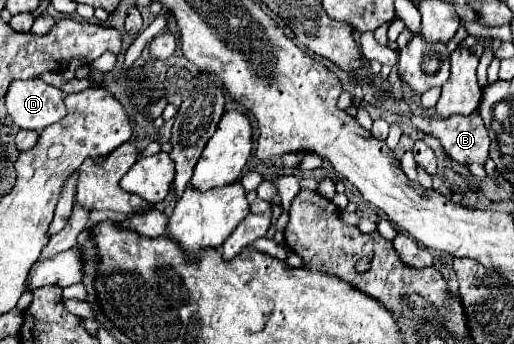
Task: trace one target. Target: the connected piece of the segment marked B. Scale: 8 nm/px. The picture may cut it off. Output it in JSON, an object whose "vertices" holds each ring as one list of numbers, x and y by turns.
{"vertices":[[478,113,454,115,448,119,412,117,412,121,416,121,416,127,420,131,430,131,436,135,442,141,444,151,458,165,468,167,470,163,486,163,490,139]]}

